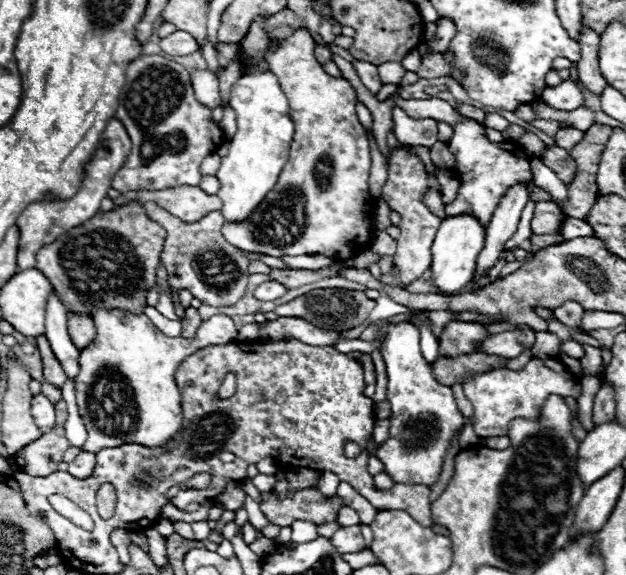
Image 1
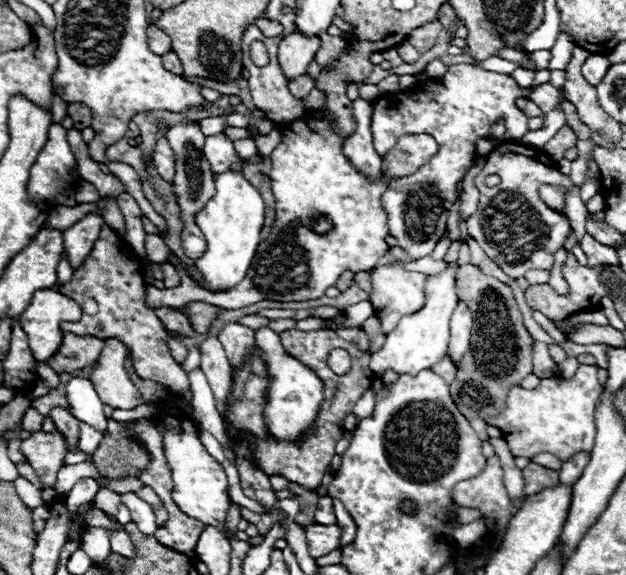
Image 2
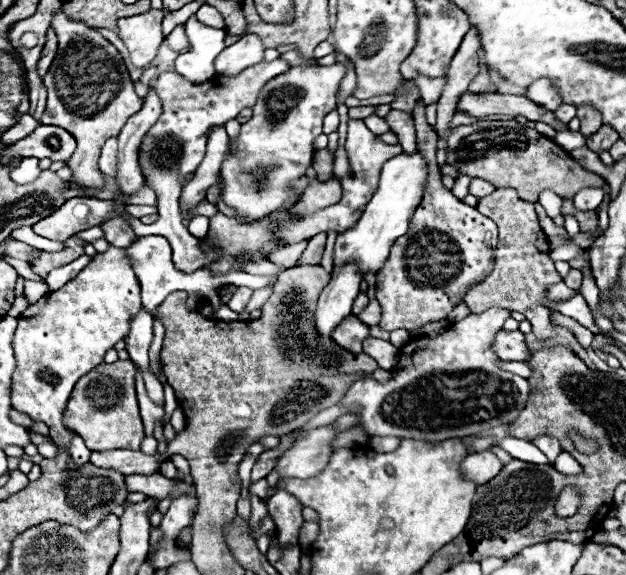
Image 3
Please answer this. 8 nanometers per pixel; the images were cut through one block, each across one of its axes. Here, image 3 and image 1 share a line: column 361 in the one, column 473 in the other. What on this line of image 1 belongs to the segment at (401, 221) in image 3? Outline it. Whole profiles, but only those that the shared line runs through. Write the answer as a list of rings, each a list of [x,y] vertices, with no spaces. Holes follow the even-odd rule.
[[[448,216],[434,238],[432,244],[432,264],[430,264],[430,272],[432,272],[432,282],[434,286],[444,292],[444,294],[454,294],[460,292],[474,274],[476,268],[476,256],[480,254],[480,250],[484,248],[484,228],[478,224],[478,220],[474,216]]]

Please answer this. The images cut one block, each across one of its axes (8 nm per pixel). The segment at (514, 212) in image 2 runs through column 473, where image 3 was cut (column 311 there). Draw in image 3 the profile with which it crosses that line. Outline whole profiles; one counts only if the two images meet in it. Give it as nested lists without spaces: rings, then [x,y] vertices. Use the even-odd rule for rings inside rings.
[[[348,118],[348,138],[346,138],[346,152],[348,152],[348,160],[350,160],[350,176],[342,178],[342,200],[334,206],[328,206],[320,212],[314,212],[310,216],[304,216],[300,220],[280,220],[278,222],[278,232],[280,238],[286,244],[296,244],[300,240],[310,240],[312,236],[316,236],[318,232],[328,232],[328,230],[336,230],[336,232],[344,232],[348,228],[352,228],[352,224],[356,224],[358,216],[364,212],[368,200],[374,196],[374,192],[378,190],[378,180],[380,180],[380,168],[384,166],[386,160],[390,160],[392,156],[402,154],[400,144],[384,144],[382,140],[378,140],[376,134],[372,134],[366,126],[364,120],[352,120]]]

